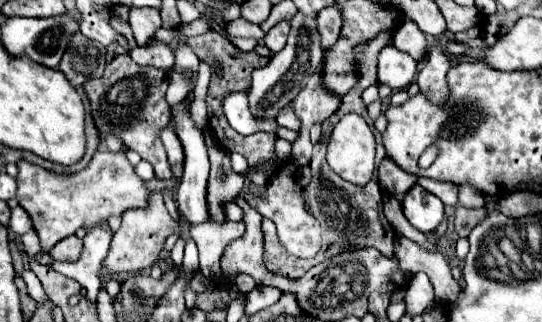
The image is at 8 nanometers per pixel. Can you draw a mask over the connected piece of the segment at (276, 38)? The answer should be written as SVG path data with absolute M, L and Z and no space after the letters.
M281 20L279 24L275 24L267 34L265 34L265 46L271 48L273 52L279 52L285 42L287 42L287 34L289 34L289 20Z

